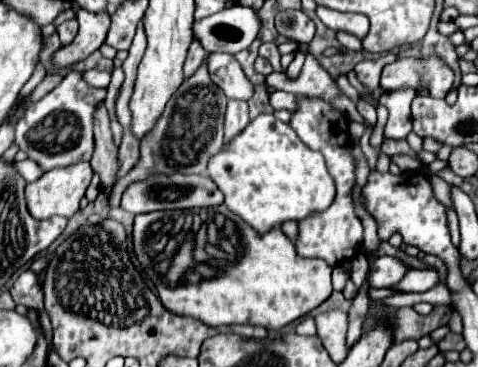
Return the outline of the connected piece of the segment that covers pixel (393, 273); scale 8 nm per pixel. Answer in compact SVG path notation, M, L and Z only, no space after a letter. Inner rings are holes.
M382 255L374 259L370 271L370 287L394 287L402 281L402 277L410 271L410 267L394 255Z

